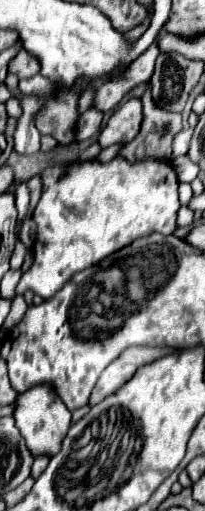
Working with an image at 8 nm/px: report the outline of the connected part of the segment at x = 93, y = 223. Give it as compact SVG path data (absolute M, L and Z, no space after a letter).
M116 156L110 162L94 160L74 160L52 164L42 170L42 196L36 204L32 220L36 222L36 242L34 242L34 262L28 272L18 282L16 294L32 290L42 298L52 298L76 272L100 262L112 252L128 246L140 236L162 232L172 234L176 228L178 202L178 176L170 162L158 162L156 158L146 158L146 162L126 162L126 158Z

